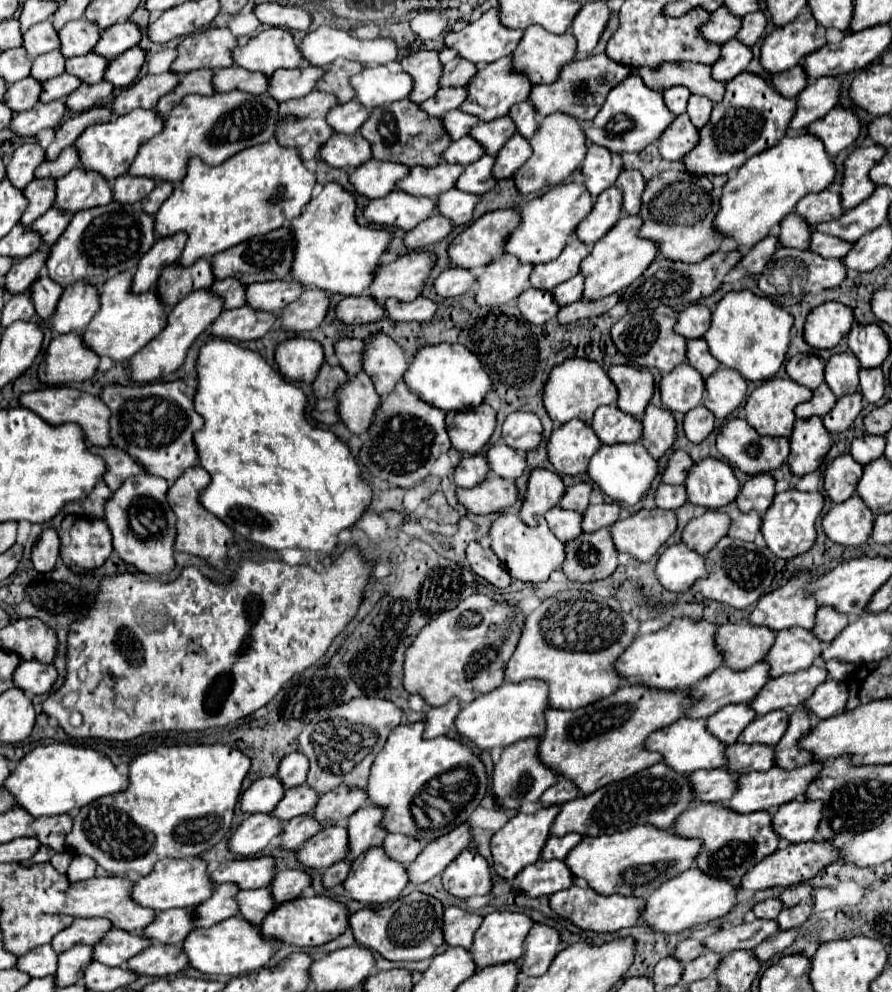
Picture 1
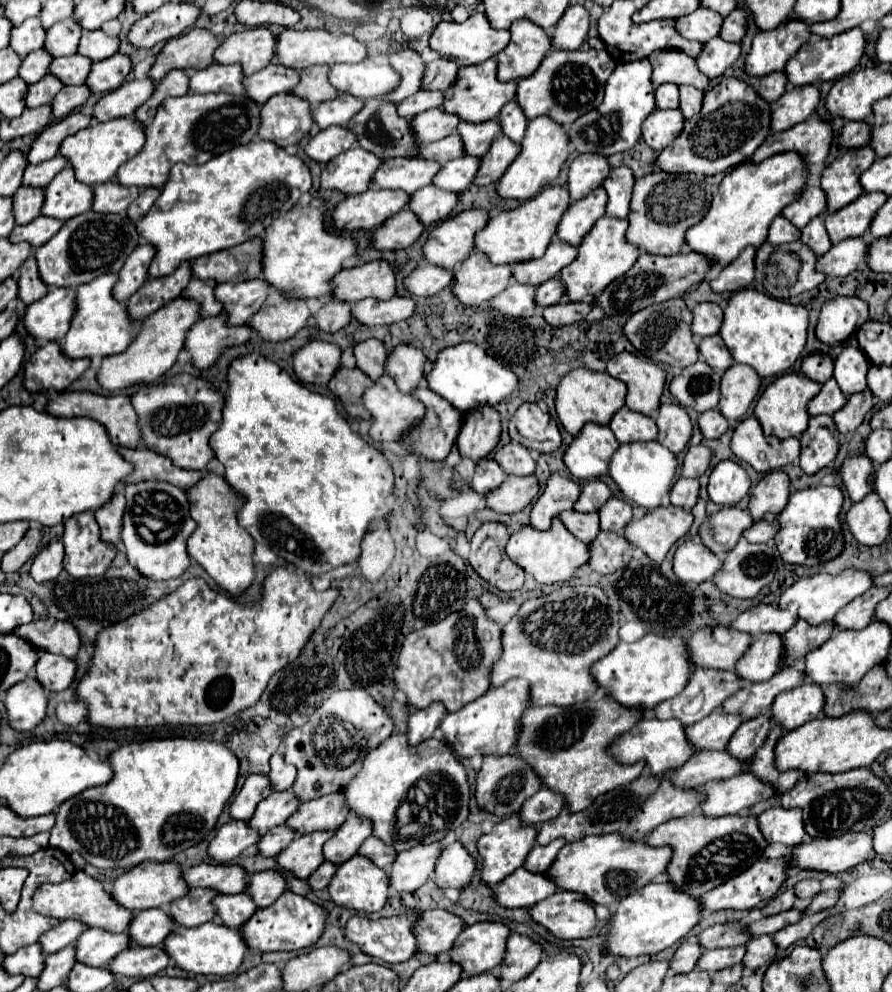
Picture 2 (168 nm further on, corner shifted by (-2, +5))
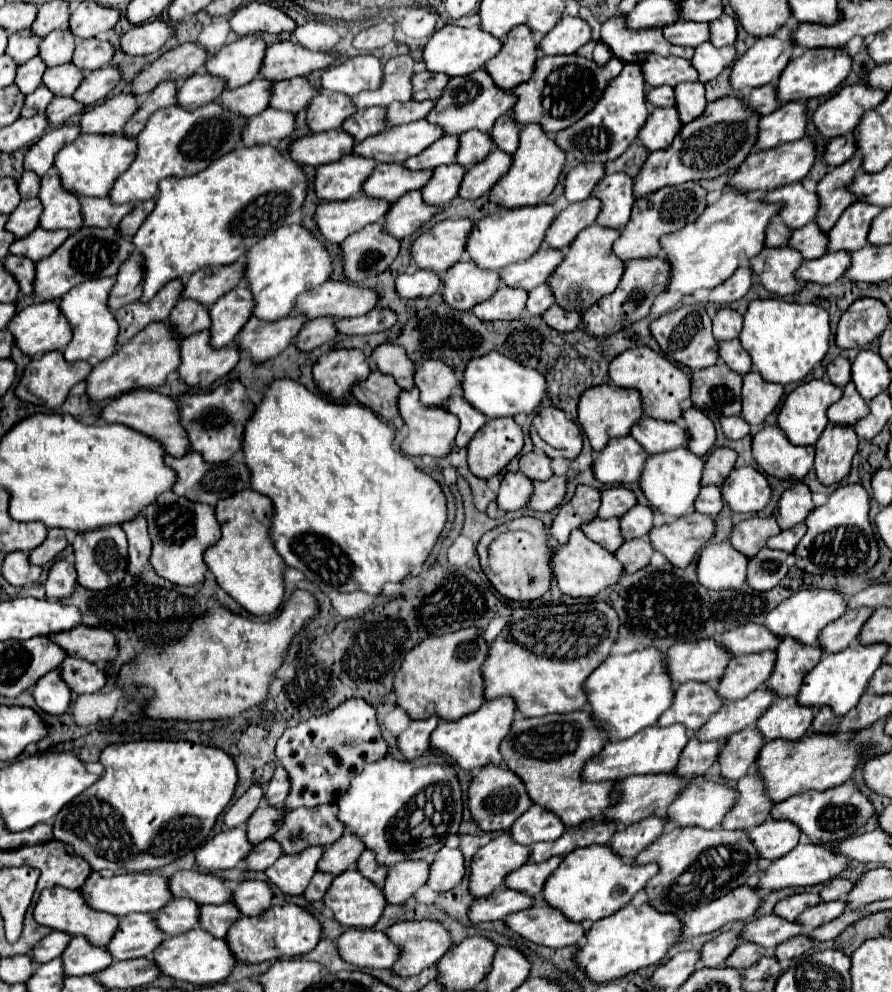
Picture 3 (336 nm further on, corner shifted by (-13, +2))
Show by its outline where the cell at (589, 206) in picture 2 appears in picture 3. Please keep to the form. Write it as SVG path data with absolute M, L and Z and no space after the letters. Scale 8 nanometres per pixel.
M591 196L591 198L583 200L583 202L569 204L551 222L549 230L545 232L545 242L555 250L567 248L567 244L571 244L571 240L583 228L587 228L587 226L591 226L595 222L597 214L599 214L599 200L595 200L595 196Z

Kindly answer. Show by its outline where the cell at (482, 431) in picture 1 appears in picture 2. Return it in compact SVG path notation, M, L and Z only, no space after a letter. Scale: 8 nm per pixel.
M484 405L464 415L464 423L460 427L456 445L462 457L478 461L498 445L498 439L500 439L500 415L494 407Z

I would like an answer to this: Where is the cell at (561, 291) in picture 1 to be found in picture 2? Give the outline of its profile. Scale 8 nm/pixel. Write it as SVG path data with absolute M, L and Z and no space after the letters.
M556 277L548 283L542 283L536 289L536 301L540 307L550 307L554 303L562 303L564 299L566 299L566 287L560 277Z

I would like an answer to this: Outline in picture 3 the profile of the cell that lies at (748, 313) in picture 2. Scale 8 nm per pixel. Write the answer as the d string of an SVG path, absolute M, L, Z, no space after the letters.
M779 298L753 300L745 312L743 332L739 336L743 348L753 358L755 370L765 380L777 384L801 382L829 350L829 314L815 304L795 304Z

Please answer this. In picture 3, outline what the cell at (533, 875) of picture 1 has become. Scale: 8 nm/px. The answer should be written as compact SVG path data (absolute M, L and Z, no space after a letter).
M503 888L499 892L493 892L487 898L477 898L467 916L471 920L471 924L479 924L479 922L495 922L495 920L503 920L507 914L523 910L533 906L535 900L531 900L529 896L523 896L523 892L515 892L509 888Z

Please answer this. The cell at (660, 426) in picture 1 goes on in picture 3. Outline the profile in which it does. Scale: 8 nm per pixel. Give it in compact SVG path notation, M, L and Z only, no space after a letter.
M689 408L687 412L683 412L683 420L687 424L691 452L695 452L697 456L709 454L717 438L715 424L709 420L709 416L705 416L699 408Z

